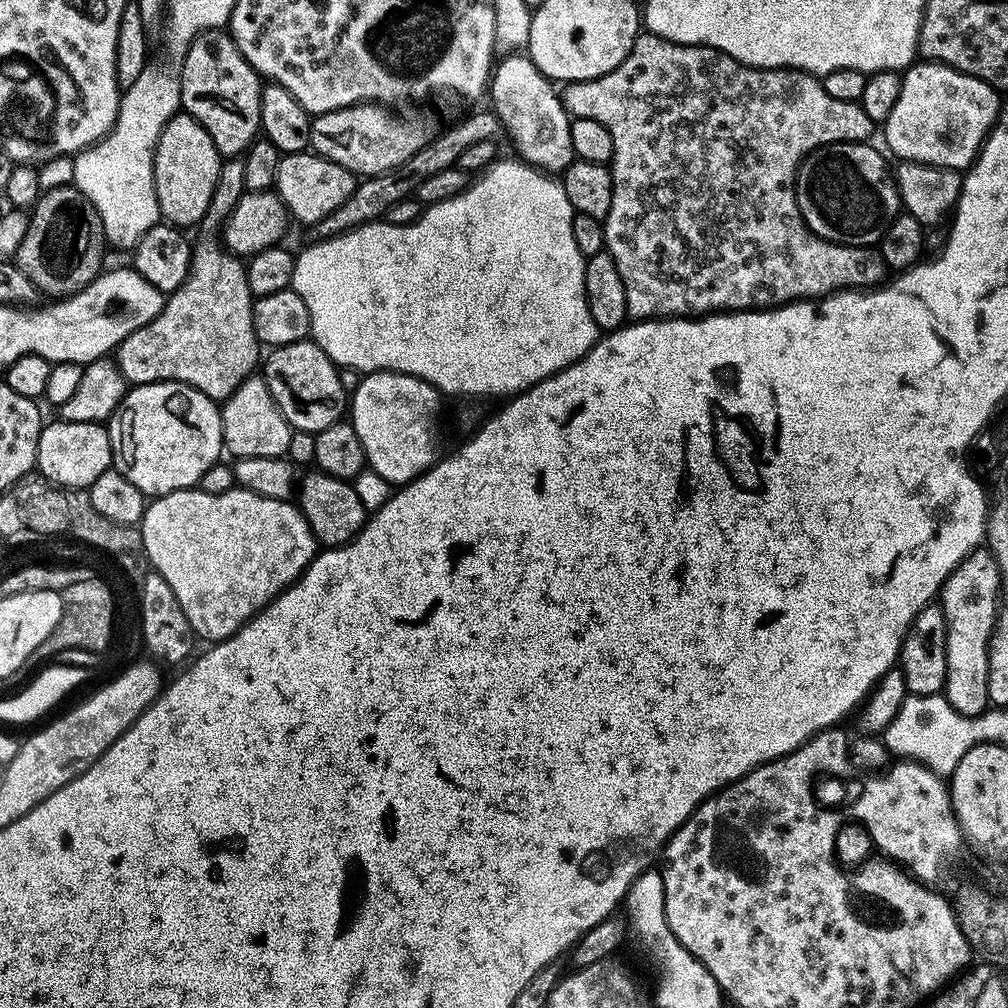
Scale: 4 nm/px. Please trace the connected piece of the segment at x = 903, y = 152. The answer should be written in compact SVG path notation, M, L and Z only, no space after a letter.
M916 62L902 76L902 94L890 110L890 118L882 125L887 151L900 156L901 161L913 164L933 164L936 168L967 170L976 161L984 139L992 133L992 128L1000 118L1002 96L992 85L974 78L970 74L951 68L948 64Z

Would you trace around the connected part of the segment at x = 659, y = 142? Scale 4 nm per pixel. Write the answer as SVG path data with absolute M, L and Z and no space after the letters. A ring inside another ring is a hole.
M637 36L630 54L614 70L593 80L573 80L562 88L564 109L573 117L594 118L610 130L614 138L614 154L610 161L612 174L612 205L604 219L604 246L622 274L626 286L626 310L633 321L657 318L696 318L714 312L743 312L757 308L778 308L794 300L814 300L837 290L863 289L876 286L885 279L886 265L879 251L835 244L809 232L796 201L796 173L809 152L826 144L864 142L874 131L871 118L859 102L838 102L826 94L823 83L808 72L796 68L751 68L740 64L730 54L722 54L701 44L675 44L661 36Z

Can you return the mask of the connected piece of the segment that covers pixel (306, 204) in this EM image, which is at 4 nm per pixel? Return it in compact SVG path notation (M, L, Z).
M311 150L303 152L290 152L281 155L276 171L274 191L279 196L288 215L305 226L311 226L326 218L326 214L334 214L346 198L355 190L358 180L353 172L338 166L338 162L330 162L324 156L317 156Z

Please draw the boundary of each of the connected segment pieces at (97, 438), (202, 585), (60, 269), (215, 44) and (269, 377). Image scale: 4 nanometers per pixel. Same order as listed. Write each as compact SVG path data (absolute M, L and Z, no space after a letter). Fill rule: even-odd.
M59 418L53 420L53 424L45 423L40 429L36 451L39 475L62 488L91 488L98 474L114 464L114 441L109 429L104 424L94 422L70 422Z
M235 486L229 492L220 494L210 494L196 488L186 488L183 492L171 492L165 496L157 496L145 507L144 518L138 528L144 538L143 555L148 555L151 567L160 575L166 578L166 582L172 590L174 596L182 606L186 618L190 622L193 633L200 636L207 642L219 642L228 640L244 624L247 624L252 617L264 611L264 607L271 602L274 597L286 591L302 573L308 569L308 563L316 557L318 551L318 541L306 518L300 513L299 507L295 503L286 500L275 500L266 498L262 494L254 494L250 490Z
M74 186L52 188L48 193L45 191L31 209L26 238L22 238L22 246L18 246L14 263L41 293L53 292L53 297L63 298L82 291L93 278L100 275L105 267L104 248L104 223L90 198L83 196Z
M213 30L203 32L192 39L188 53L184 55L178 68L180 77L180 102L183 111L192 116L208 131L214 146L220 151L221 157L240 158L247 153L248 147L257 139L260 127L260 94L262 77L246 62L244 55L238 50L235 39L227 36L227 31Z
M305 338L290 342L273 347L268 353L262 364L262 375L274 402L280 407L280 413L293 429L315 434L337 423L343 412L345 415L346 393L340 368L317 346L315 340Z

